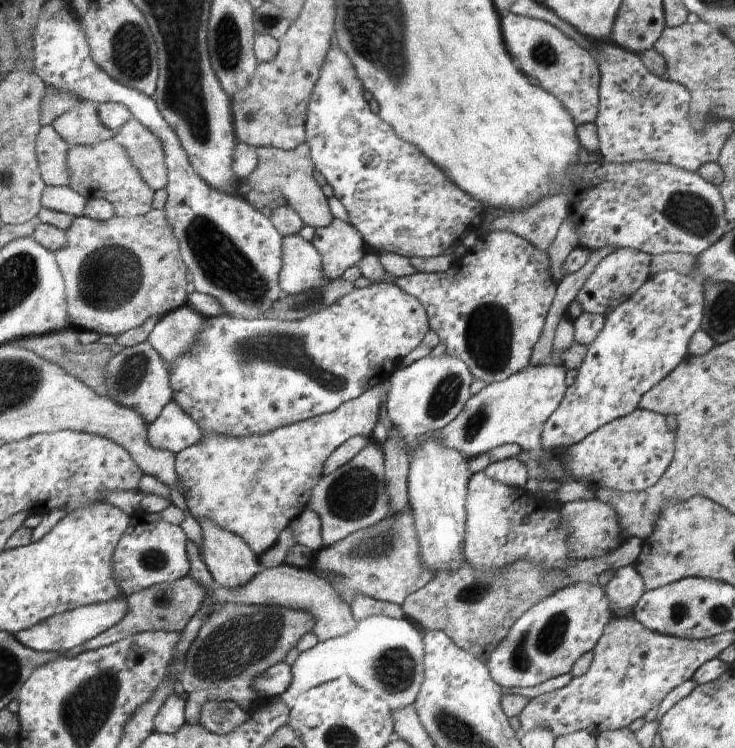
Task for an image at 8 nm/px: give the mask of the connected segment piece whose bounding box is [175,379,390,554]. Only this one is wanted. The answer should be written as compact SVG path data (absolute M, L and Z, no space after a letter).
M382 380L332 412L260 436L228 438L224 434L202 432L198 444L176 455L176 474L184 486L190 514L199 523L210 520L240 536L256 554L266 553L276 545L283 530L307 509L314 488L323 477L328 456L350 437L372 436L379 421L380 398L389 388L389 380Z

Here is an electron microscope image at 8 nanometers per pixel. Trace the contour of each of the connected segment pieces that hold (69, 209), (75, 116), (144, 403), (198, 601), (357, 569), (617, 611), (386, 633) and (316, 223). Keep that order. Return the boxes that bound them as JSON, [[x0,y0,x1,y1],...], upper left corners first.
[[40,185,89,217],[51,100,115,146],[106,340,172,424],[84,575,206,651],[312,505,434,605],[605,565,647,617],[279,614,424,708],[244,143,332,228]]

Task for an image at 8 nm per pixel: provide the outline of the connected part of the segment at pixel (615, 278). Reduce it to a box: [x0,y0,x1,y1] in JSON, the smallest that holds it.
[575,248,652,317]

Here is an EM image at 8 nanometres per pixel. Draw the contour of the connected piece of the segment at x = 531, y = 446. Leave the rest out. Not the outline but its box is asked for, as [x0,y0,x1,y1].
[430,362,567,462]

